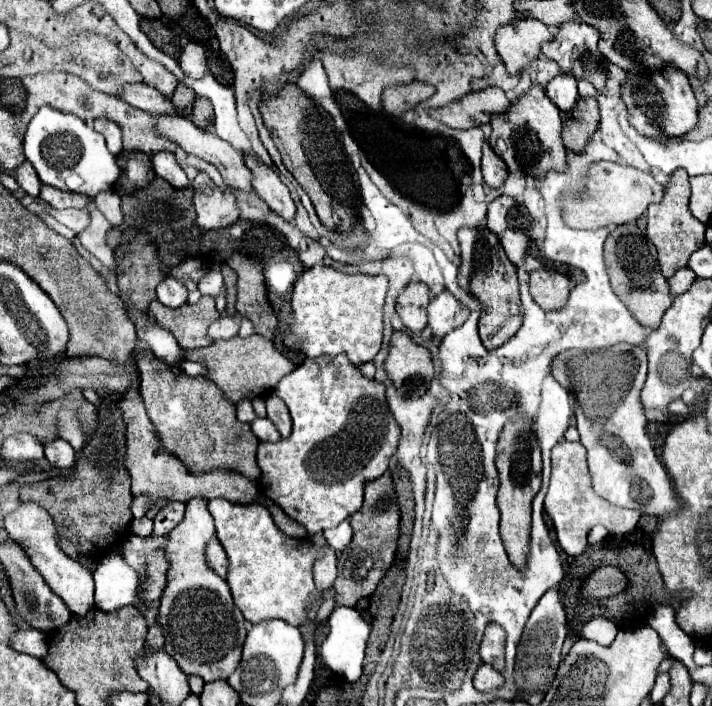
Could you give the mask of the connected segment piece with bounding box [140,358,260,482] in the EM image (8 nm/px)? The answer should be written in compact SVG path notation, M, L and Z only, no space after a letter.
M140 358L142 386L140 396L154 426L156 436L164 452L172 452L194 474L212 470L230 470L258 482L260 468L256 464L258 440L250 430L250 424L242 424L236 418L236 406L228 404L226 396L202 376L172 376L170 368L160 368L158 362Z

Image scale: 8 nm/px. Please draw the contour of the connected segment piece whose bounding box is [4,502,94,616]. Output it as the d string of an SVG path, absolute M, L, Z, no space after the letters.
M20 502L14 512L10 512L4 518L4 528L8 536L22 546L26 556L30 558L32 566L42 574L46 584L52 588L54 594L58 594L64 604L78 616L84 616L90 608L94 608L94 580L92 572L84 568L78 560L72 560L58 544L58 530L52 520L52 516L34 502Z

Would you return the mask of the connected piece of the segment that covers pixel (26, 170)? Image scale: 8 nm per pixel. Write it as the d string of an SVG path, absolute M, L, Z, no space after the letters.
M24 161L11 176L26 194L33 197L39 196L41 182L30 162Z

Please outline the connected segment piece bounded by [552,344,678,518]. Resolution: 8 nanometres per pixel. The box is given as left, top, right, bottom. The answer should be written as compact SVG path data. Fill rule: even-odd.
M616 344L608 350L596 352L562 352L552 360L552 376L576 394L574 416L578 420L580 442L588 450L588 466L594 490L614 506L634 508L642 514L664 518L668 512L674 512L678 508L678 498L672 490L664 466L654 454L650 438L646 436L646 416L640 404L640 390L646 382L646 372L646 348L632 344Z

